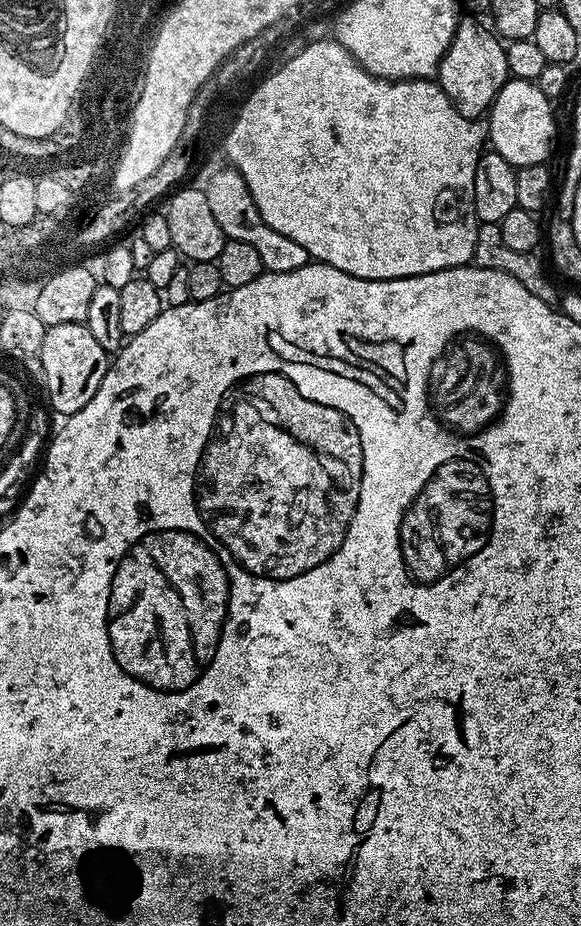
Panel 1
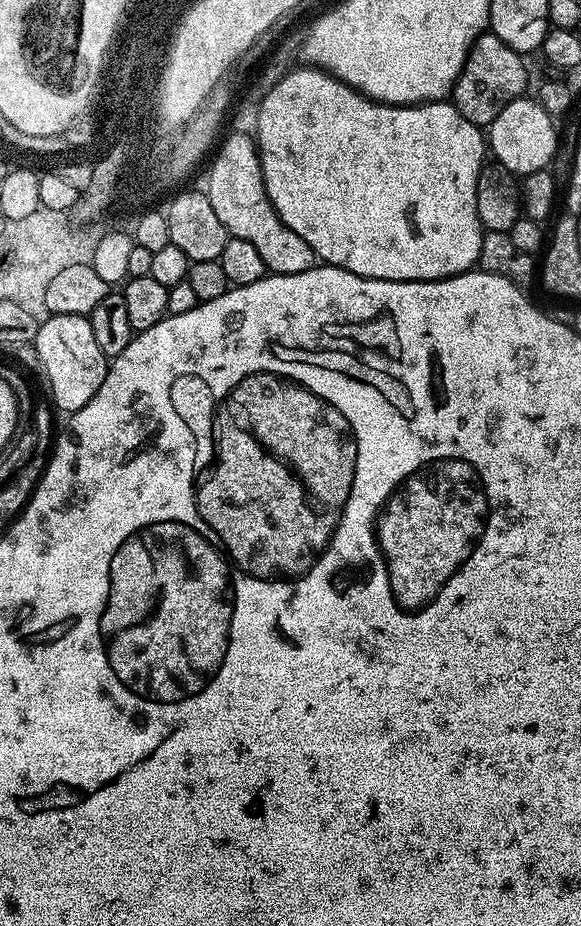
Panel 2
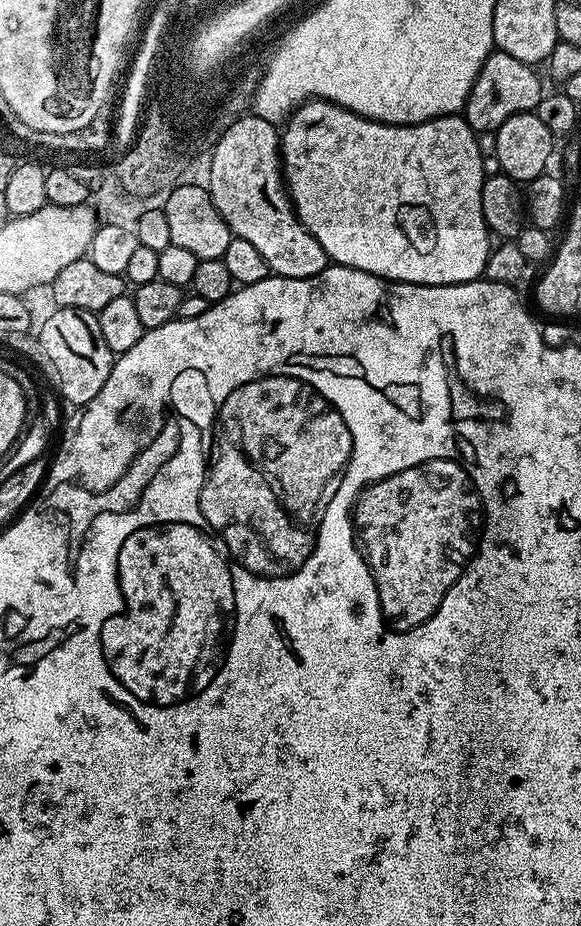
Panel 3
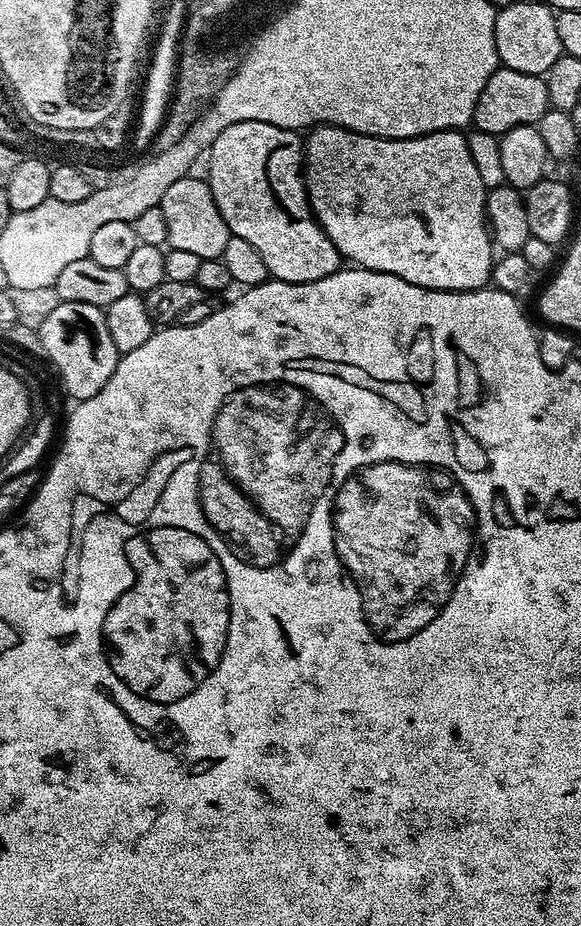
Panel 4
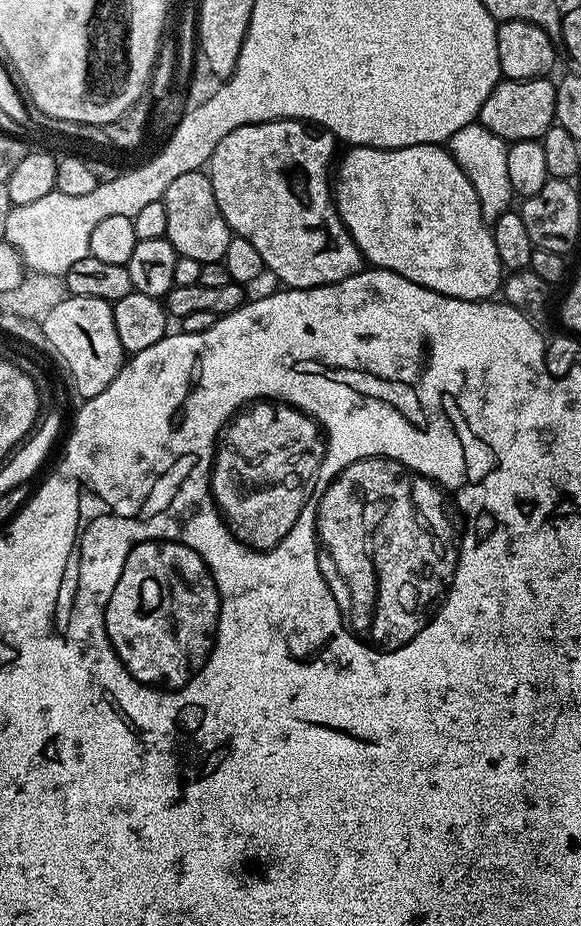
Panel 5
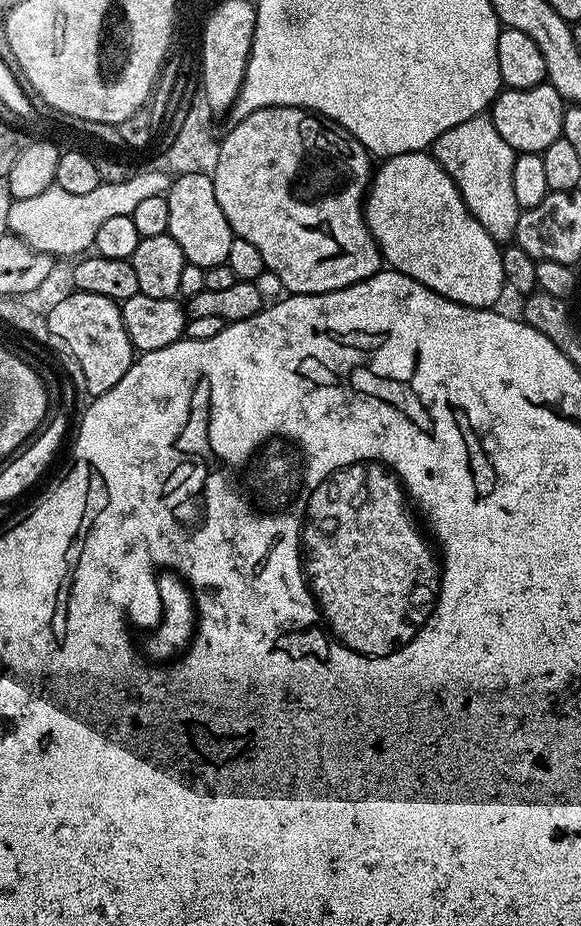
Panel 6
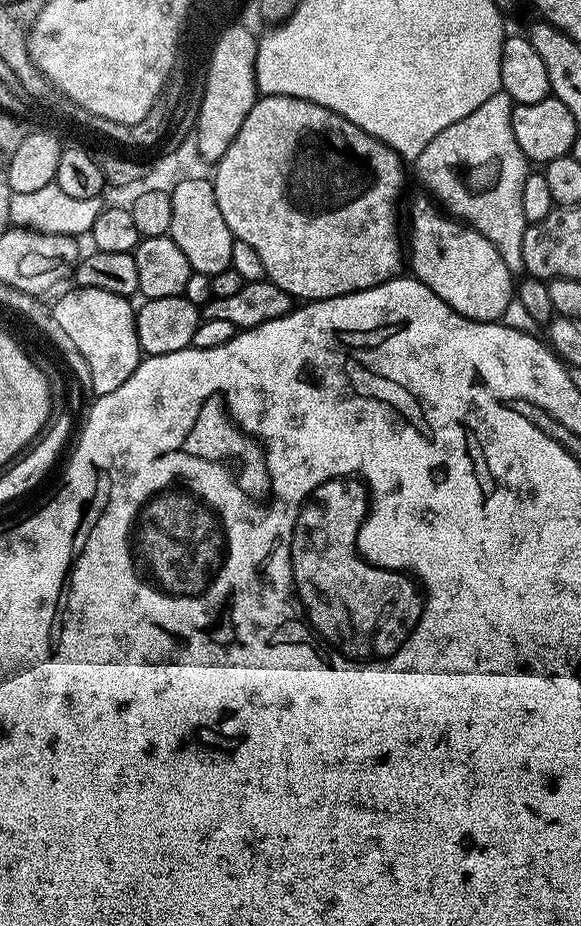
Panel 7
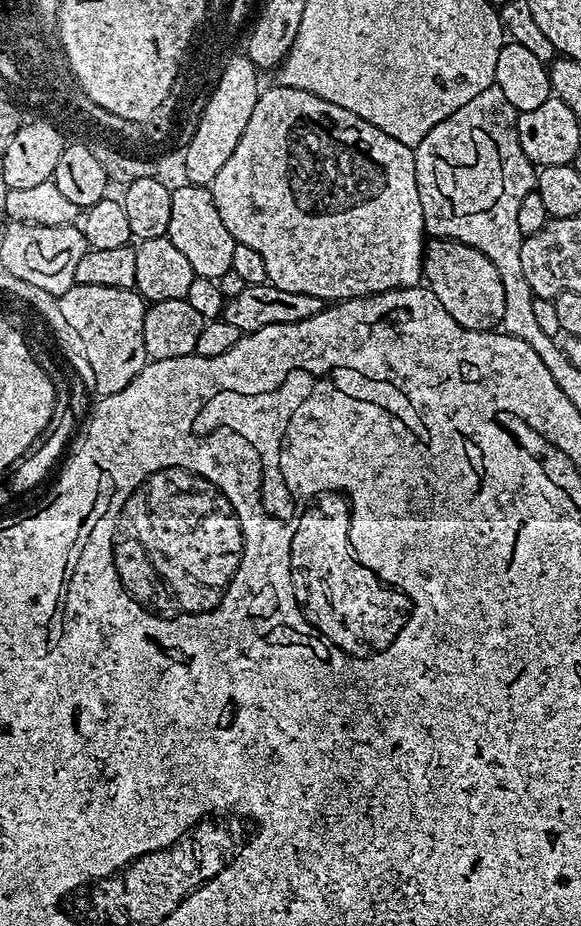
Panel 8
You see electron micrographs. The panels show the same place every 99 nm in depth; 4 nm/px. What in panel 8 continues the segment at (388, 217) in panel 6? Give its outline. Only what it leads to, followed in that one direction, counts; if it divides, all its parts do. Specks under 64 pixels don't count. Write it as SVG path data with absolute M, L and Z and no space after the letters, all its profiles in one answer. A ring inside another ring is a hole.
M429 239L424 250L423 279L458 326L466 326L466 330L491 332L503 321L506 294L502 278L498 278L494 262L490 262L486 254L474 250L474 246L466 246L457 240Z

